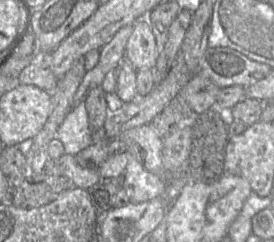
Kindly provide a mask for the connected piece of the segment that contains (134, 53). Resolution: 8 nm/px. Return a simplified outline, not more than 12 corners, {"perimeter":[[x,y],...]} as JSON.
{"perimeter":[[146,18],[134,23],[125,59],[154,69],[158,50]]}

